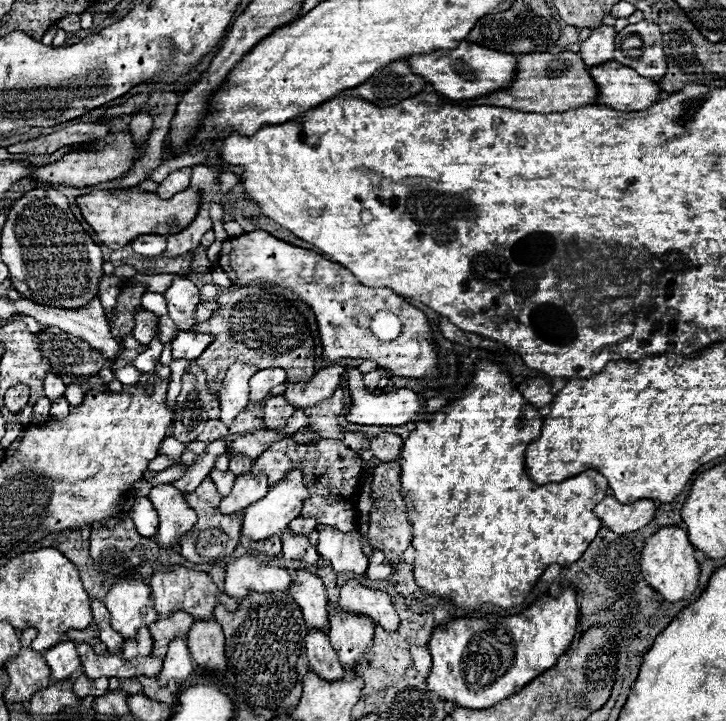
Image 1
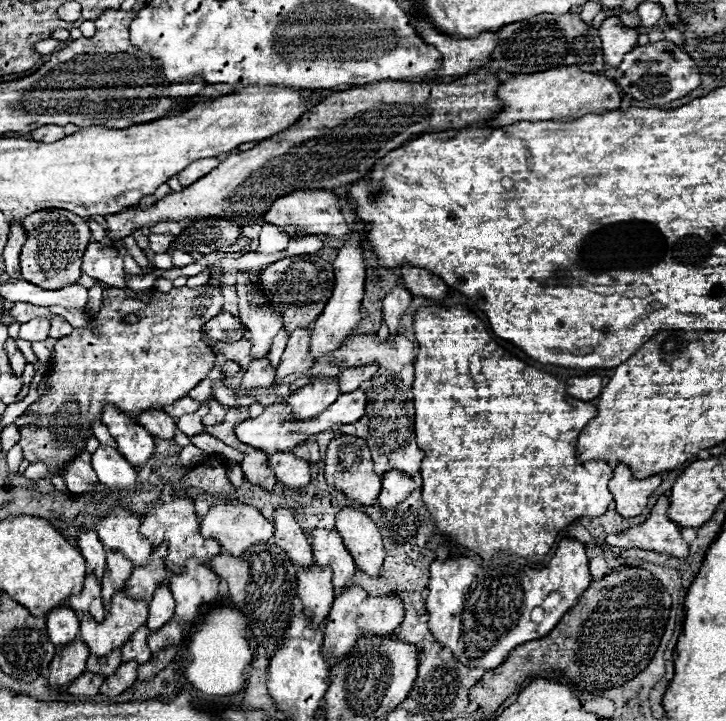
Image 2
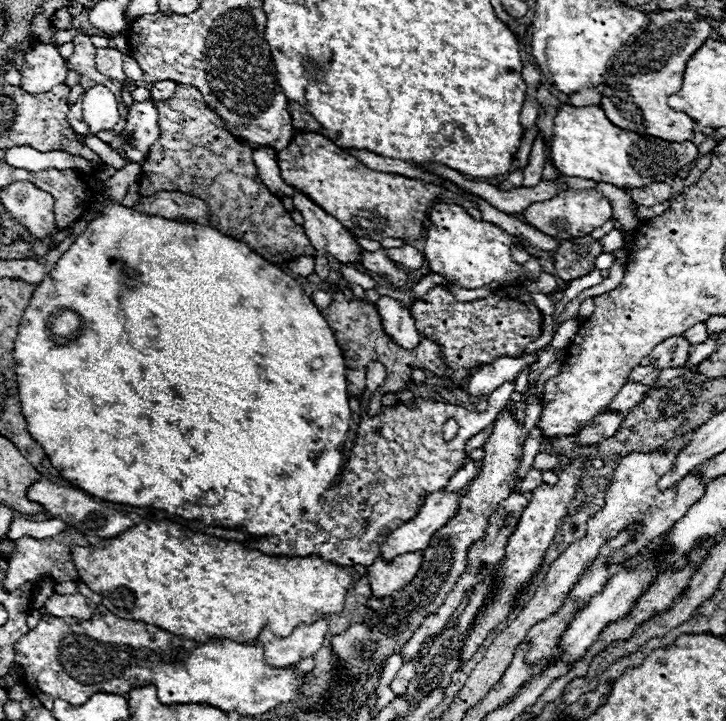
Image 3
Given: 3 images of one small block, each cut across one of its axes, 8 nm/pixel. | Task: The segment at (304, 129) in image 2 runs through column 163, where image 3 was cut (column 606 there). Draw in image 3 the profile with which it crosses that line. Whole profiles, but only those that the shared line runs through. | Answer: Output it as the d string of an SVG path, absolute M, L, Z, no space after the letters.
M564 190L560 196L554 196L552 200L544 200L540 204L532 204L524 210L524 218L530 226L536 230L554 236L558 240L570 240L580 238L602 226L612 218L612 206L610 202L596 190Z

